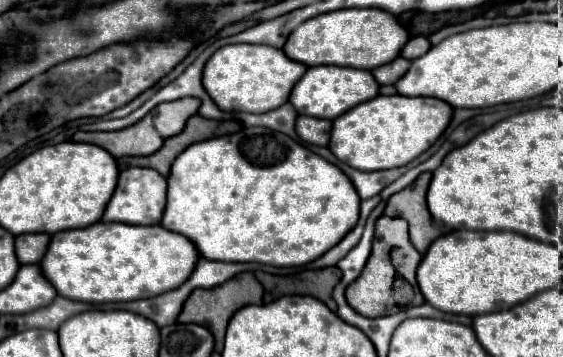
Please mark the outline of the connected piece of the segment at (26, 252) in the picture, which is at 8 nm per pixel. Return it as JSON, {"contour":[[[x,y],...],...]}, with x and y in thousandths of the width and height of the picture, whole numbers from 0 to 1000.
{"contour":[[[46,653],[28,664],[28,720],[32,737],[53,742],[67,737],[71,720],[78,720],[78,697],[85,692],[89,658],[82,653]]]}

